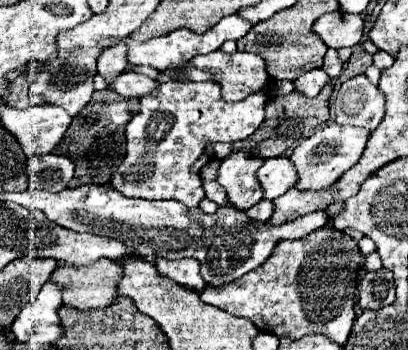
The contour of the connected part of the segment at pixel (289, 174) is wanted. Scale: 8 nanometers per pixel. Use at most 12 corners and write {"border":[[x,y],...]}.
{"border":[[286,156],[264,160],[256,176],[264,198],[276,200],[296,182]]}

